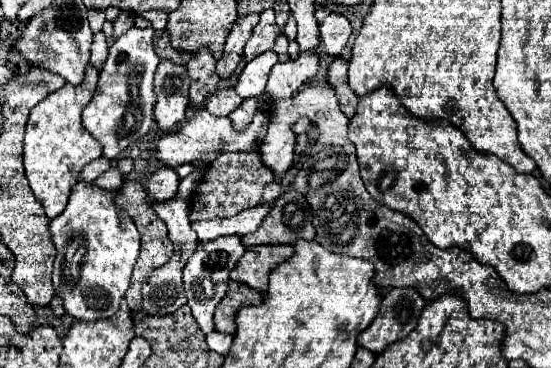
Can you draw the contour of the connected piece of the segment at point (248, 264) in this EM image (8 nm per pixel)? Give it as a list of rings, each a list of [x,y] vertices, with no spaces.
[[[259,245],[247,249],[243,259],[231,271],[231,279],[249,285],[251,289],[265,293],[269,285],[269,273],[295,253],[293,245]]]

